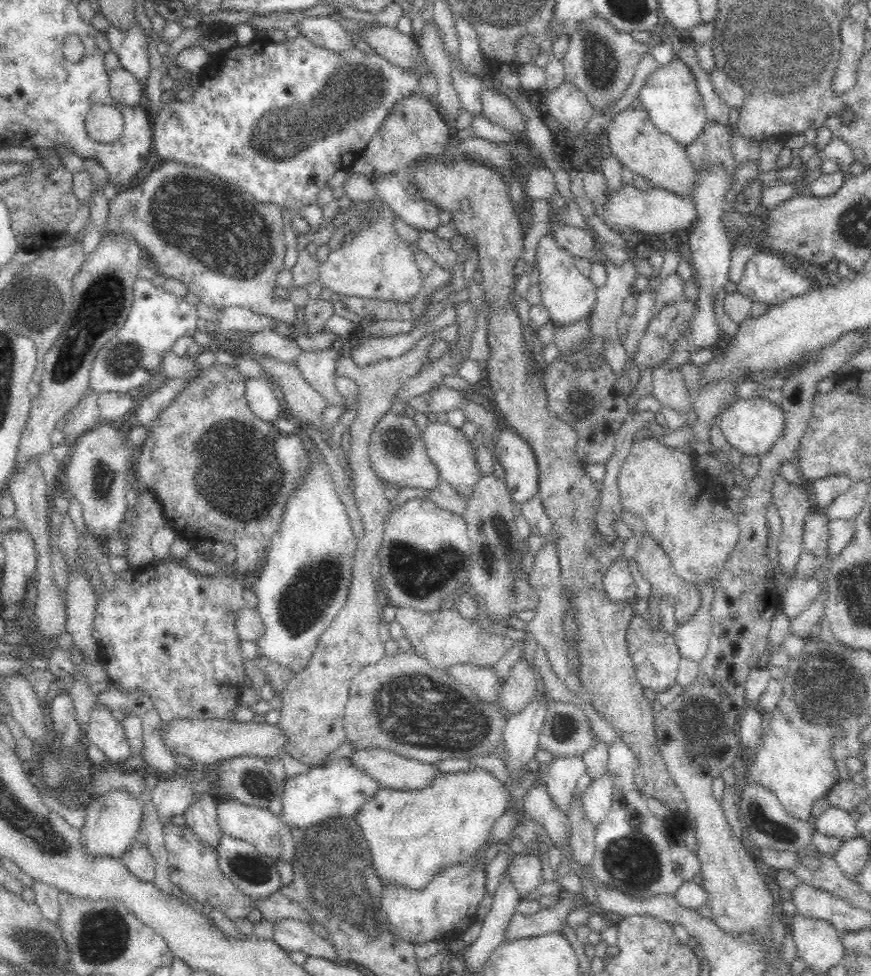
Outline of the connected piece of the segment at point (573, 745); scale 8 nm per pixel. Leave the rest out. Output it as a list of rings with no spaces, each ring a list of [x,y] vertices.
[[[554,701],[548,709],[539,747],[553,756],[583,757],[600,739],[578,705]]]

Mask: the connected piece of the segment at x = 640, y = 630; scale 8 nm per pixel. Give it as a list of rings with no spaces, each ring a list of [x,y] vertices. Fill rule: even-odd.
[[[646,612],[633,615],[627,626],[626,642],[628,655],[634,665],[638,683],[643,688],[650,688],[656,693],[664,692],[675,684],[681,654],[675,641],[674,632],[668,633],[663,628],[654,629],[650,626],[651,614]],[[658,638],[662,638],[662,644],[658,644]]]

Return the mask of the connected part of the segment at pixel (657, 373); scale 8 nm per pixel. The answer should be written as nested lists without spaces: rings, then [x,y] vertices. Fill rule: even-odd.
[[[655,367],[653,377],[653,396],[660,404],[676,413],[686,413],[692,409],[691,395],[684,386],[680,369],[666,371],[664,367]]]

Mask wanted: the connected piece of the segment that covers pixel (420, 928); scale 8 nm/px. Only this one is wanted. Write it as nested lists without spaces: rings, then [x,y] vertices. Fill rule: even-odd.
[[[475,856],[460,865],[445,867],[424,889],[413,890],[381,882],[381,902],[385,918],[388,920],[391,933],[396,939],[414,945],[429,941],[446,944],[448,941],[461,939],[467,929],[476,922],[479,904],[487,894],[487,866],[479,864]]]

